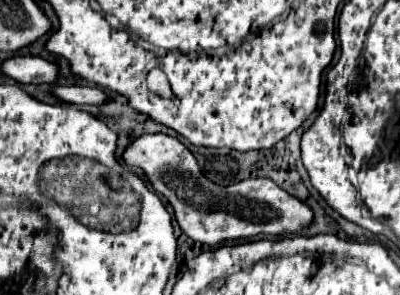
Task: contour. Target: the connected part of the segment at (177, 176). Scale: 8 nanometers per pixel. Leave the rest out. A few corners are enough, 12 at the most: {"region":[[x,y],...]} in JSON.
{"region":[[168,134],[124,160],[142,168],[182,232],[216,246],[308,226],[270,178],[218,186]]}

